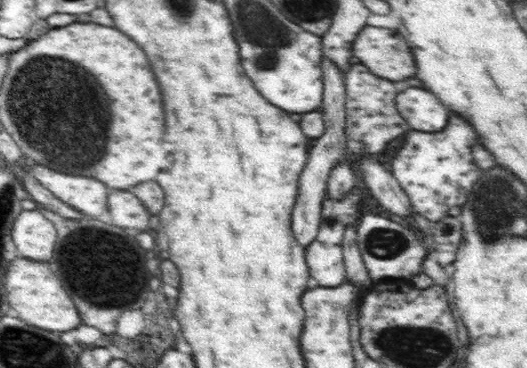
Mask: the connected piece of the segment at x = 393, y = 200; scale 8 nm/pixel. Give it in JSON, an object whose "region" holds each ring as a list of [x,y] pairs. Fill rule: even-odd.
{"region":[[[365,154],[358,162],[363,172],[365,186],[370,188],[373,198],[381,204],[381,208],[386,210],[387,214],[411,218],[414,209],[409,197],[394,179],[392,172],[383,168],[383,163],[377,160],[377,155]]]}

